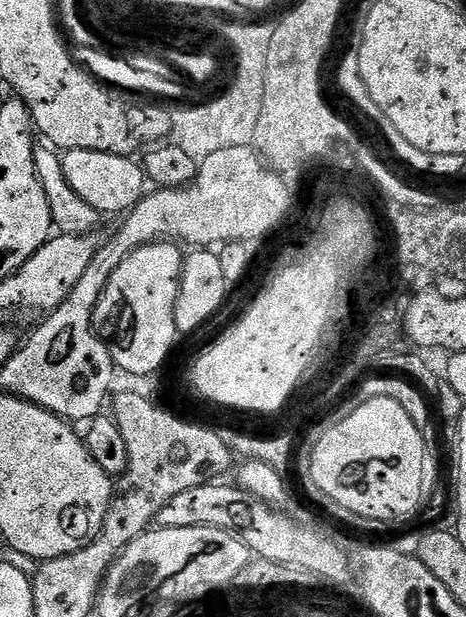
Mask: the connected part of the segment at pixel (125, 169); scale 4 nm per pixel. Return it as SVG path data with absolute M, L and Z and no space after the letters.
M67 149L61 154L64 177L73 191L80 195L85 203L99 210L102 215L108 213L125 214L134 208L144 196L148 178L137 160L112 155L104 151L76 151Z

